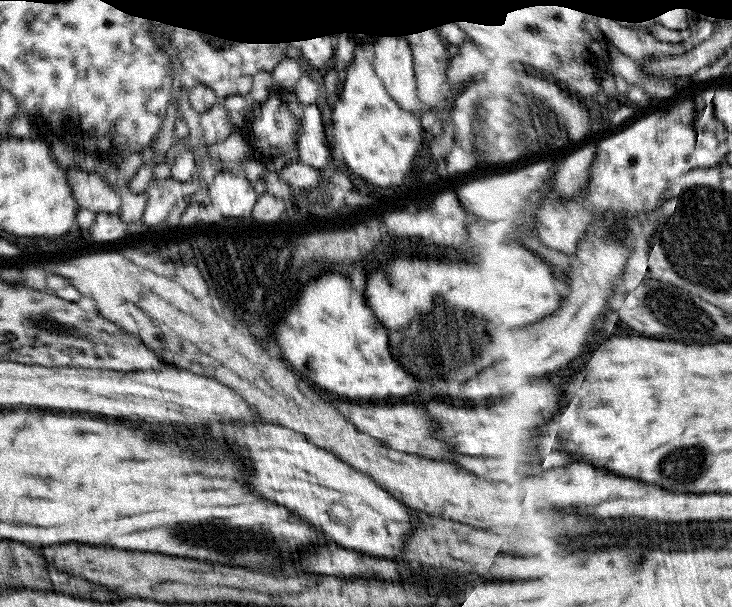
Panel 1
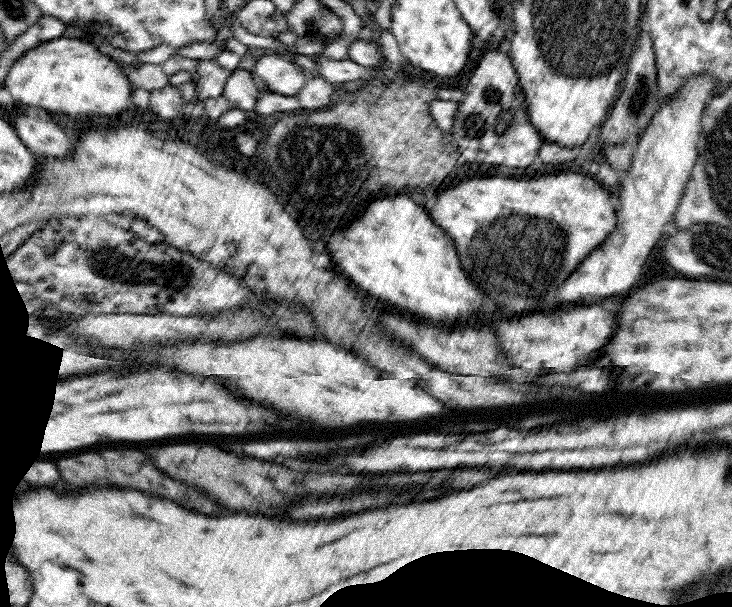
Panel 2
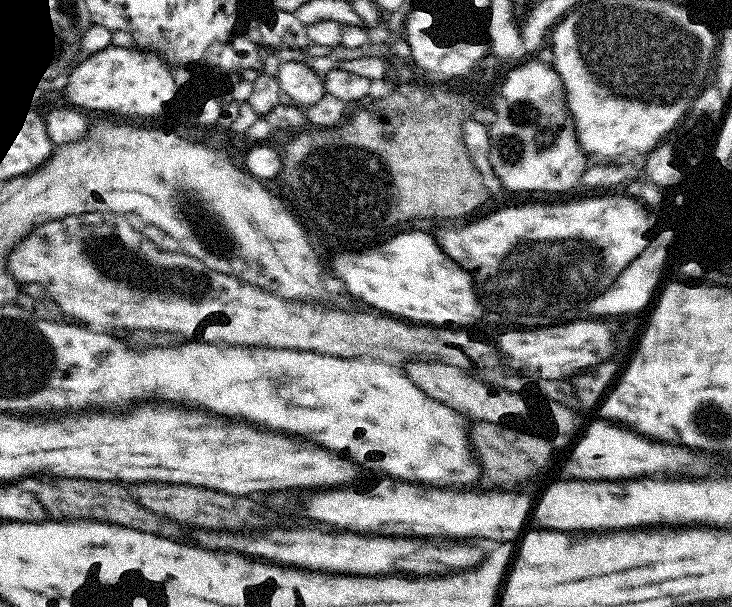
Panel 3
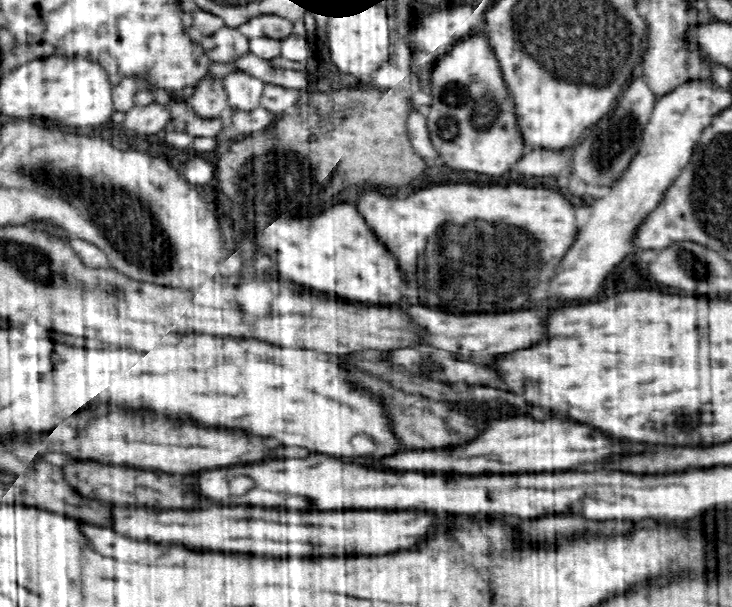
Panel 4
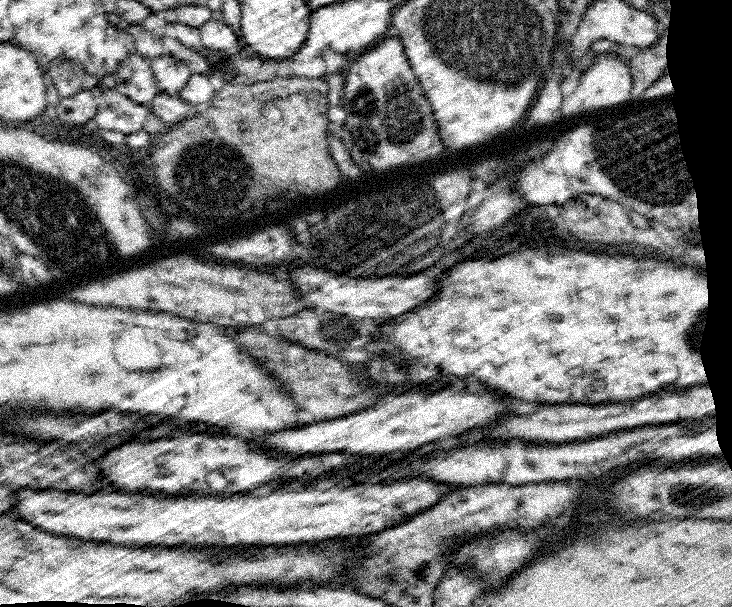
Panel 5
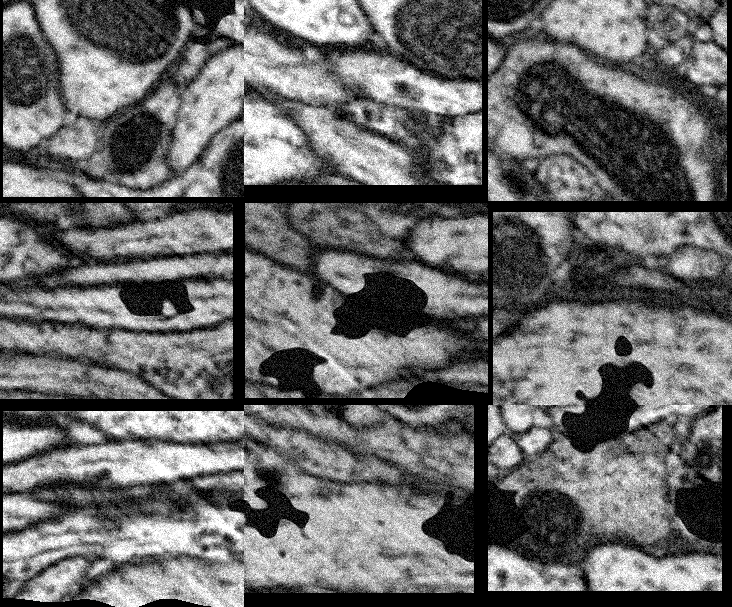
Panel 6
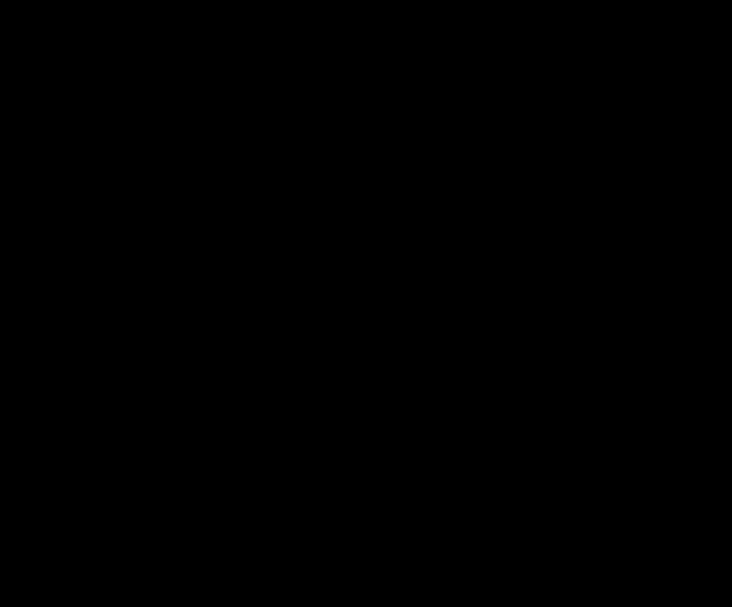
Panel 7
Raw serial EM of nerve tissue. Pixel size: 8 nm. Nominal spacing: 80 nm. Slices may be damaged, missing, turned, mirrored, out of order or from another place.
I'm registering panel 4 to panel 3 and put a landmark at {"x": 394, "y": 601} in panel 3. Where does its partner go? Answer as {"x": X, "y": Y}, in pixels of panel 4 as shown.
{"x": 331, "y": 576}

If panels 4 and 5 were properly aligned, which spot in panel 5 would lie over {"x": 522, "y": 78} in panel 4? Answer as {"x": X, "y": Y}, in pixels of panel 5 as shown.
{"x": 433, "y": 91}

